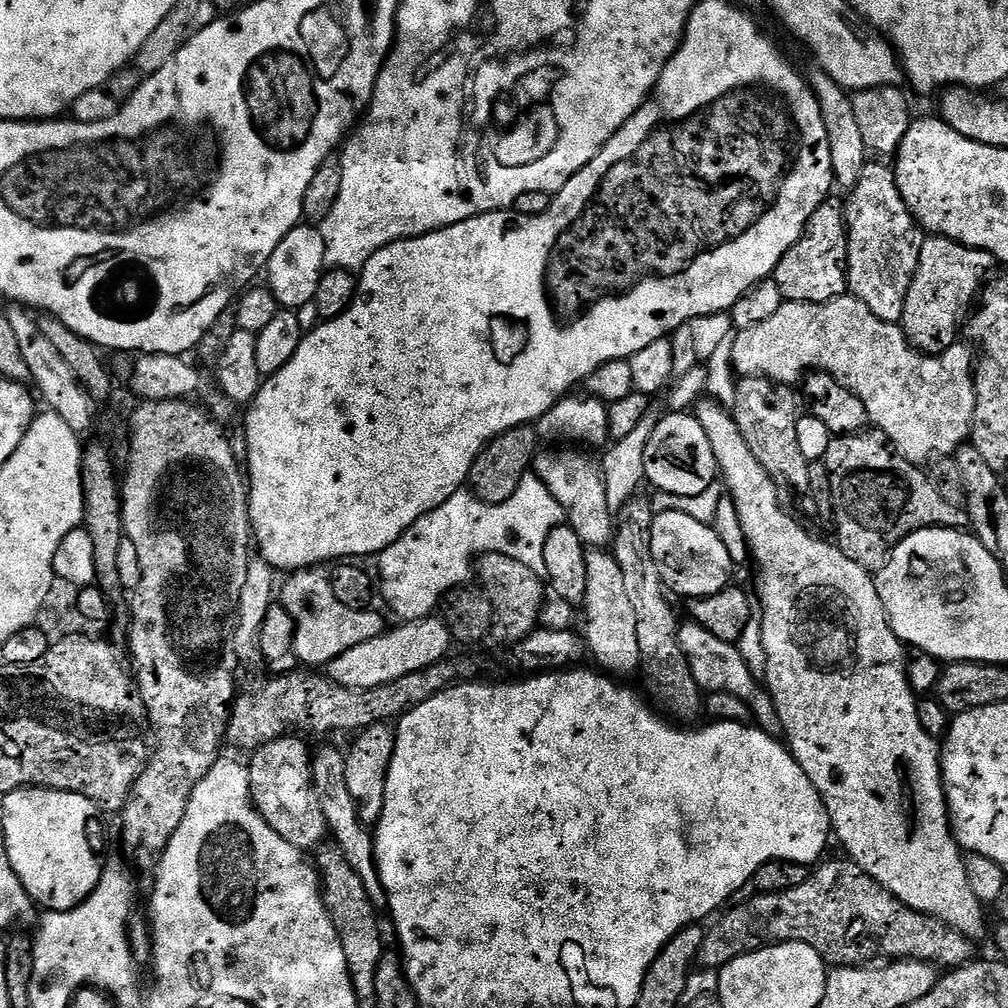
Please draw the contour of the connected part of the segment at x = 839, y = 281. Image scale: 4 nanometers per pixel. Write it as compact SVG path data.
M829 198L810 214L803 234L778 262L774 279L785 301L821 304L848 292L848 221L843 207Z

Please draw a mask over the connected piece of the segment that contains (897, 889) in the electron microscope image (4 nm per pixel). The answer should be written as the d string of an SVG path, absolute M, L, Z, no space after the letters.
M701 398L694 405L694 415L696 421L706 430L706 438L710 438L710 450L714 450L716 467L719 475L722 477L723 487L728 487L727 495L734 502L738 512L738 522L742 524L742 534L748 543L751 563L756 563L756 592L760 595L760 608L758 604L758 619L760 629L762 630L762 646L764 654L762 663L764 663L764 676L768 693L772 696L774 706L778 710L778 718L784 727L783 735L786 739L787 747L790 749L793 758L802 766L806 778L818 790L822 802L828 811L828 821L832 823L832 831L835 839L840 839L840 844L845 848L847 859L857 864L870 878L874 878L894 898L898 898L906 906L918 910L927 916L938 918L946 926L950 926L954 931L967 936L969 940L976 942L984 932L984 912L985 905L970 890L970 878L966 878L966 866L964 865L965 853L959 844L956 843L955 836L952 835L952 822L948 815L948 799L944 796L944 778L940 770L941 745L937 737L926 734L922 730L922 722L918 722L918 712L916 702L917 693L913 692L908 681L908 665L906 663L905 645L896 637L894 630L888 621L886 610L882 606L882 598L876 589L876 581L873 573L867 568L858 566L858 562L850 562L846 554L835 543L827 544L824 540L819 540L816 536L811 536L790 513L784 512L780 505L780 496L778 485L772 479L770 474L751 453L750 448L746 446L746 438L736 425L736 419L732 417L731 411L724 408L717 400L711 398Z

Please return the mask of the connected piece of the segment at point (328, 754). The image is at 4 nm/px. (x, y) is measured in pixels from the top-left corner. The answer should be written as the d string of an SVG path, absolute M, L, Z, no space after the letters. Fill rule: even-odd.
M330 746L319 750L312 759L312 785L315 788L315 797L318 798L319 809L326 818L328 832L333 843L337 844L346 862L350 862L354 874L362 880L362 886L366 888L366 894L377 906L387 905L388 895L384 893L384 887L380 881L380 871L376 869L375 839L371 831L361 822L357 814L357 806L346 787L345 755Z

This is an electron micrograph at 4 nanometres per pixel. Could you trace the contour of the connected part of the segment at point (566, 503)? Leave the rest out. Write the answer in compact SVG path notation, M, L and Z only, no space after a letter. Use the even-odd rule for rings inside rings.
M560 446L557 447L555 450L548 450L548 451L552 451L552 452L544 452L544 450L537 451L534 457L534 474L538 479L540 479L544 483L544 485L546 486L546 490L550 490L550 494L552 495L552 497L559 502L563 515L565 517L568 515L568 517L566 517L566 523L568 527L573 528L574 531L576 531L581 543L592 550L607 549L612 542L612 534L614 531L614 516L608 507L608 495L606 494L606 486L604 485L604 473L602 471L601 465L597 463L597 461L595 464L595 462L592 461L590 457L583 456L583 454L580 453L583 451L573 450L571 447L568 446Z

